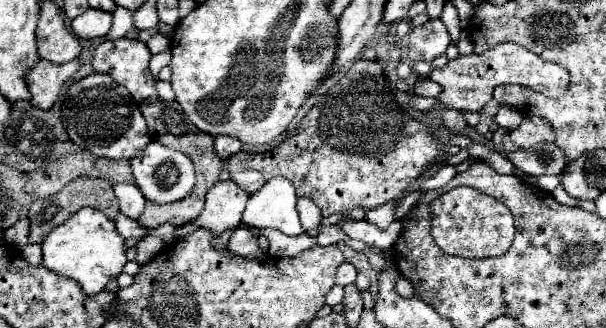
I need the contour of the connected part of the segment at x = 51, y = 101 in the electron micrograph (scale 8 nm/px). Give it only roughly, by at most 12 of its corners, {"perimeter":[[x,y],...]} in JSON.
{"perimeter":[[40,60],[26,76],[30,102],[56,104],[66,80],[82,66]]}

